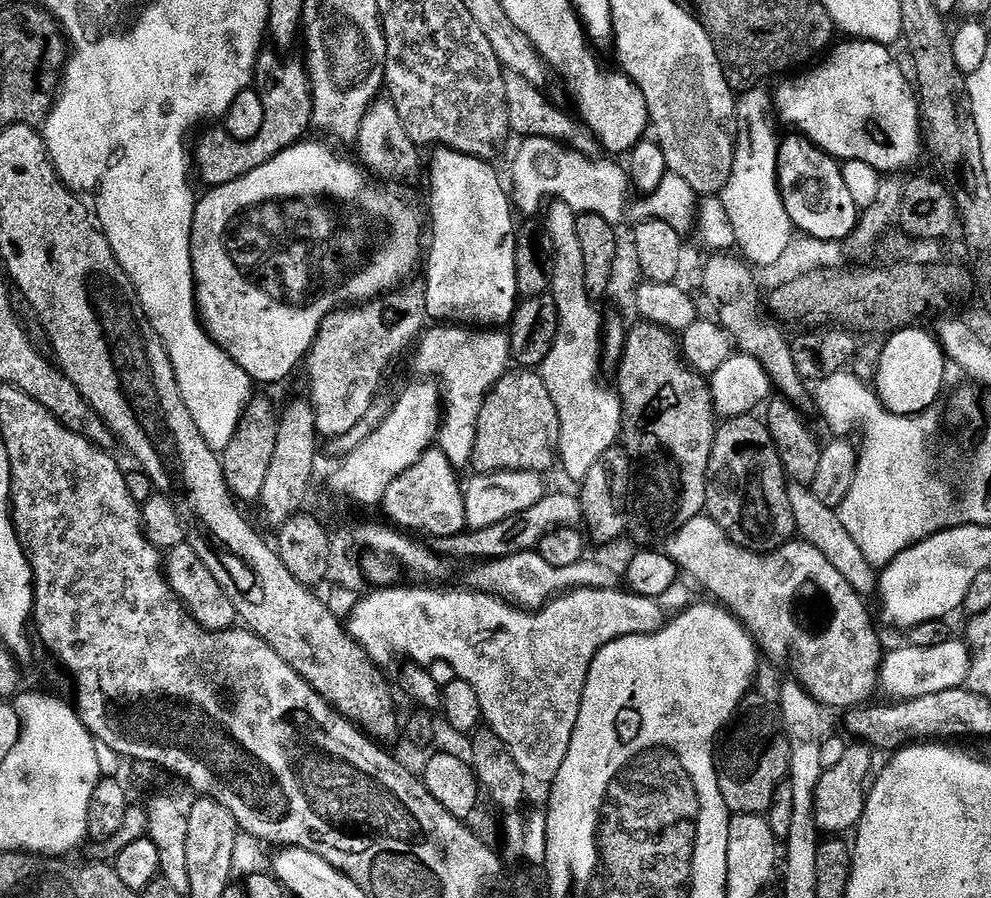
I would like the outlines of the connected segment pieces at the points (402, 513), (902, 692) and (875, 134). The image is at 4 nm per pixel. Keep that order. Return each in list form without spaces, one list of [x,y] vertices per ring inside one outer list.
[[[439,450],[424,453],[419,462],[410,466],[402,475],[391,482],[385,492],[382,510],[389,516],[397,529],[412,534],[425,532],[431,538],[456,536],[465,531],[464,494],[462,484],[456,481],[457,469]]]
[[[949,638],[946,642],[942,643],[939,646],[932,647],[914,647],[909,644],[902,645],[902,648],[896,648],[888,653],[888,651],[883,655],[883,658],[880,662],[880,668],[877,671],[877,683],[880,690],[883,690],[884,693],[888,694],[889,699],[892,700],[913,700],[916,697],[925,697],[928,694],[938,694],[943,692],[944,690],[950,690],[954,688],[963,687],[967,683],[967,678],[969,674],[969,666],[971,664],[971,652],[968,649],[967,643],[965,641],[960,640],[960,642],[956,641],[956,638]]]
[[[853,38],[845,39],[844,42],[840,45],[837,43],[823,57],[824,65],[806,73],[804,80],[797,84],[782,85],[776,92],[774,112],[776,108],[781,122],[789,124],[789,129],[807,136],[817,147],[840,162],[857,160],[868,163],[880,174],[896,172],[900,167],[908,168],[918,163],[920,148],[922,150],[922,121],[909,77],[907,80],[898,69],[892,68],[892,56],[888,53],[891,51],[885,45]]]

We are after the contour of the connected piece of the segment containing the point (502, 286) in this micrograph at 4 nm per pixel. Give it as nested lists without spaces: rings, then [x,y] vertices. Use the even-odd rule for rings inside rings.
[[[437,147],[432,156],[432,169],[429,170],[430,178],[430,252],[426,254],[424,271],[426,270],[426,286],[424,285],[424,311],[425,315],[434,322],[440,324],[457,324],[460,326],[471,326],[474,328],[486,328],[489,326],[504,326],[511,323],[512,316],[516,312],[516,306],[519,304],[520,295],[517,290],[517,262],[516,262],[516,243],[512,241],[515,230],[512,220],[514,213],[511,199],[507,189],[500,182],[499,176],[493,165],[486,160],[479,160],[473,156],[467,156],[461,152],[455,152],[452,148]]]

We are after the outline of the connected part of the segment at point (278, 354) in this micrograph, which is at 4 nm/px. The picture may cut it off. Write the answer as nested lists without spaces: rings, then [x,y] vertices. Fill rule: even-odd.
[[[238,266],[232,268],[192,268],[196,279],[196,303],[198,315],[208,335],[228,355],[229,361],[236,364],[252,380],[260,384],[276,384],[284,380],[296,367],[301,367],[302,361],[312,350],[312,343],[320,332],[320,308],[311,308],[307,311],[292,312],[288,308],[280,308],[272,304],[253,286],[246,282],[246,278],[238,274]]]

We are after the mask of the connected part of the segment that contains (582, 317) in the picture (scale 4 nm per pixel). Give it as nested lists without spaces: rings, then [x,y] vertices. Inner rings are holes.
[[[552,202],[547,205],[548,232],[552,235],[552,248],[556,251],[556,265],[550,268],[550,295],[556,303],[560,325],[554,346],[544,359],[538,371],[544,379],[546,390],[550,390],[550,398],[554,398],[554,406],[560,419],[560,446],[558,460],[564,463],[564,472],[575,482],[582,482],[586,474],[590,474],[590,466],[601,463],[605,459],[608,447],[617,443],[620,424],[624,420],[624,406],[619,395],[608,388],[600,388],[600,360],[602,361],[602,320],[600,312],[595,308],[593,297],[589,296],[584,285],[584,267],[582,266],[582,246],[578,246],[578,213],[565,204]]]

